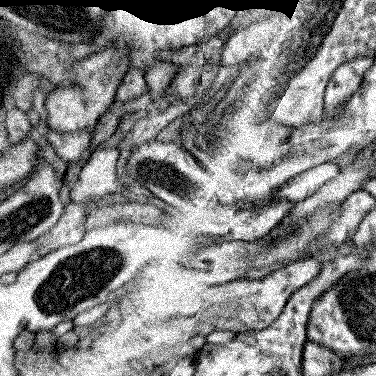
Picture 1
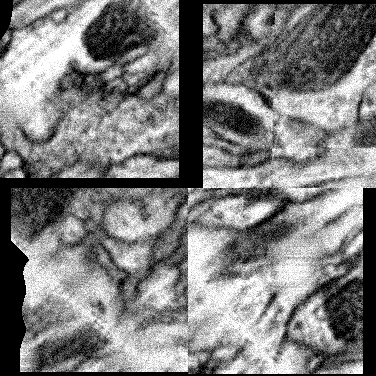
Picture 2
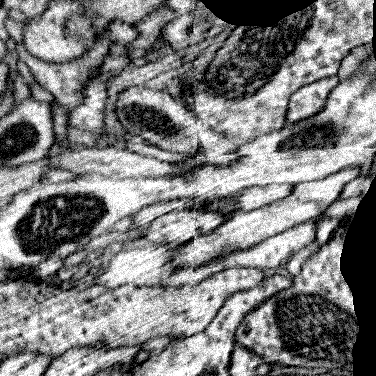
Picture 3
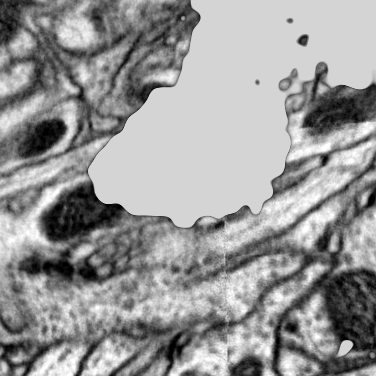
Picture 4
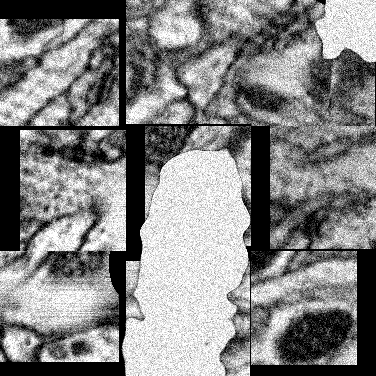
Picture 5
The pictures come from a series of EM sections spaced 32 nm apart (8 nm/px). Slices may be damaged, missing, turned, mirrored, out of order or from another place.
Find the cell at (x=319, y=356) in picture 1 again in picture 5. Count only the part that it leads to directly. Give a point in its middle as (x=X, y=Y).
(x=20, y=345)

